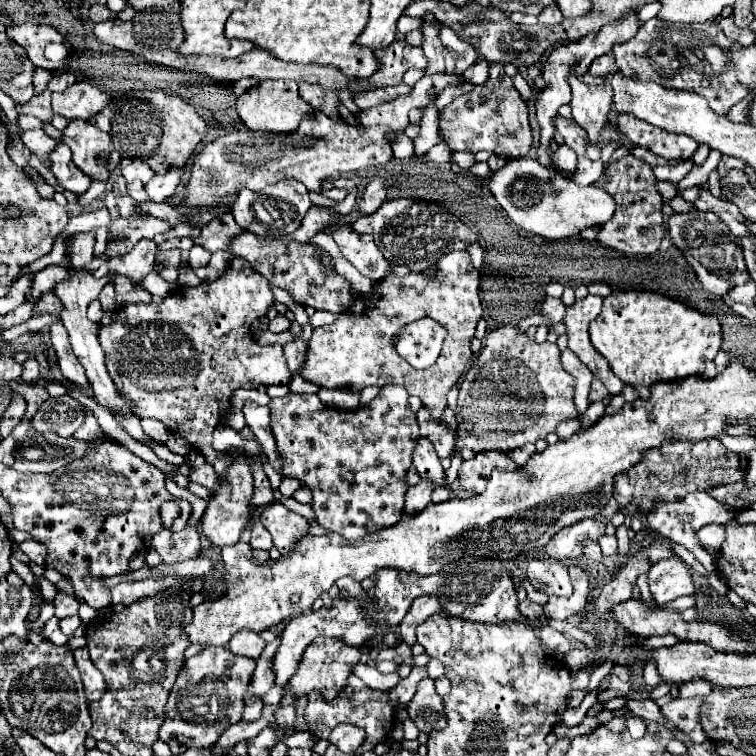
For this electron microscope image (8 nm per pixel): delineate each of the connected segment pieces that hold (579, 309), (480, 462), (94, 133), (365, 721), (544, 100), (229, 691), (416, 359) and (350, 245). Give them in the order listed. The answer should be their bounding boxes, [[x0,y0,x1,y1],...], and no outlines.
[[563,295,623,395],[459,451,517,493],[63,121,113,181],[305,667,427,751],[537,13,639,167],[159,647,257,755],[395,317,445,367],[333,225,393,281]]

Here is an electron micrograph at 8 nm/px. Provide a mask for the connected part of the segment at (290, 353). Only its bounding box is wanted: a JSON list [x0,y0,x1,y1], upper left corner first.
[283,339,307,377]

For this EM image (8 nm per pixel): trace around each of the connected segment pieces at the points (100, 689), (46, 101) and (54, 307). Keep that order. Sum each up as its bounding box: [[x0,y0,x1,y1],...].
[[73,647,105,701],[17,91,53,123],[33,291,63,313]]

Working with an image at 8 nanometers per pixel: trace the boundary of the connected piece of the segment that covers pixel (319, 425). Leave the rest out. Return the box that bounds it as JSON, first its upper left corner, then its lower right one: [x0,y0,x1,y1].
[269,385,419,537]

